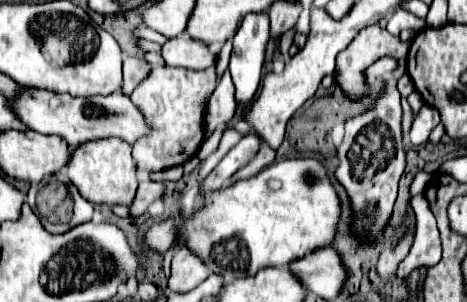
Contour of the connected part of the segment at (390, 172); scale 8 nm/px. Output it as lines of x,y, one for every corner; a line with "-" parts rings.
397,60
397,68
393,78
385,80
385,88
381,94
373,98
373,104
367,112
345,122
343,142
337,146
339,166
335,170
337,182
345,188
351,210
351,236
355,236
361,244
375,244
385,226
391,220
393,204
397,198
397,184
405,170
405,150
401,140
401,104
397,92
397,80
405,74
405,60

